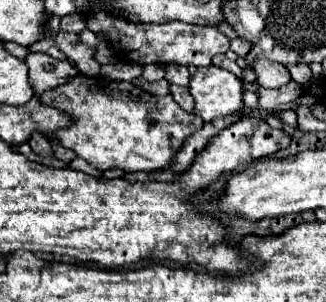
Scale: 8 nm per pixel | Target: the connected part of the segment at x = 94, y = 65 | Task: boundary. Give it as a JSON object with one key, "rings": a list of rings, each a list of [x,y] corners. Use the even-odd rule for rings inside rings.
{"rings":[[[58,32],[58,34],[54,34],[54,42],[66,54],[66,58],[72,58],[78,64],[82,74],[98,76],[100,64],[94,60],[94,50],[88,48],[86,44],[82,44],[76,34]]]}

